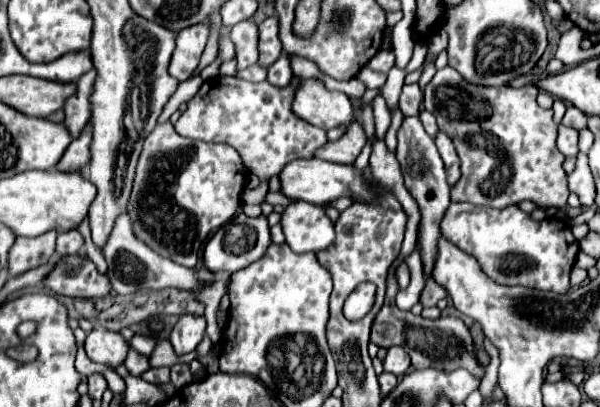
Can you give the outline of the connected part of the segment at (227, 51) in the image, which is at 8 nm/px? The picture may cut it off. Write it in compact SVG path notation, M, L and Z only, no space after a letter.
M221 33L219 37L219 55L221 55L221 61L227 61L231 57L235 57L235 47L233 47L233 41L229 39L229 33Z

